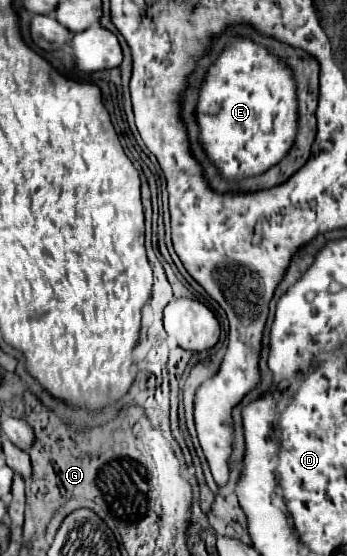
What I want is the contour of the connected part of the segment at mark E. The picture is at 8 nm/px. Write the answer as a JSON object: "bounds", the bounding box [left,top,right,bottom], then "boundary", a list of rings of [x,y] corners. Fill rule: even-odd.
{"bounds":[199,38,297,180],"boundary":[[[235,38],[209,68],[199,94],[201,144],[223,178],[239,180],[275,166],[297,134],[297,96],[291,70],[263,46]]]}

